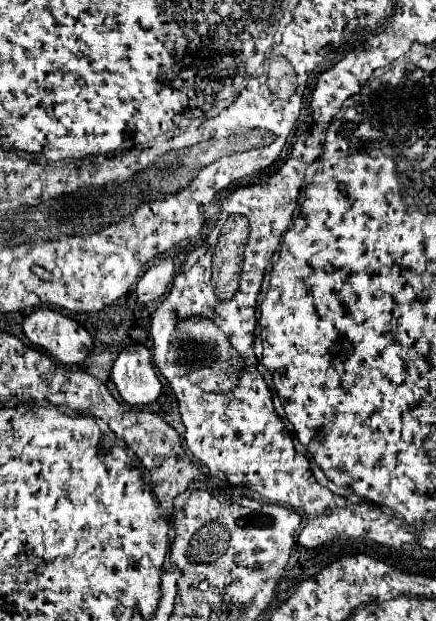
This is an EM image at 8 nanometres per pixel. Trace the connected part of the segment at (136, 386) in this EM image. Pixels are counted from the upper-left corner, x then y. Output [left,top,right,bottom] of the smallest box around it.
[112,344,162,406]

